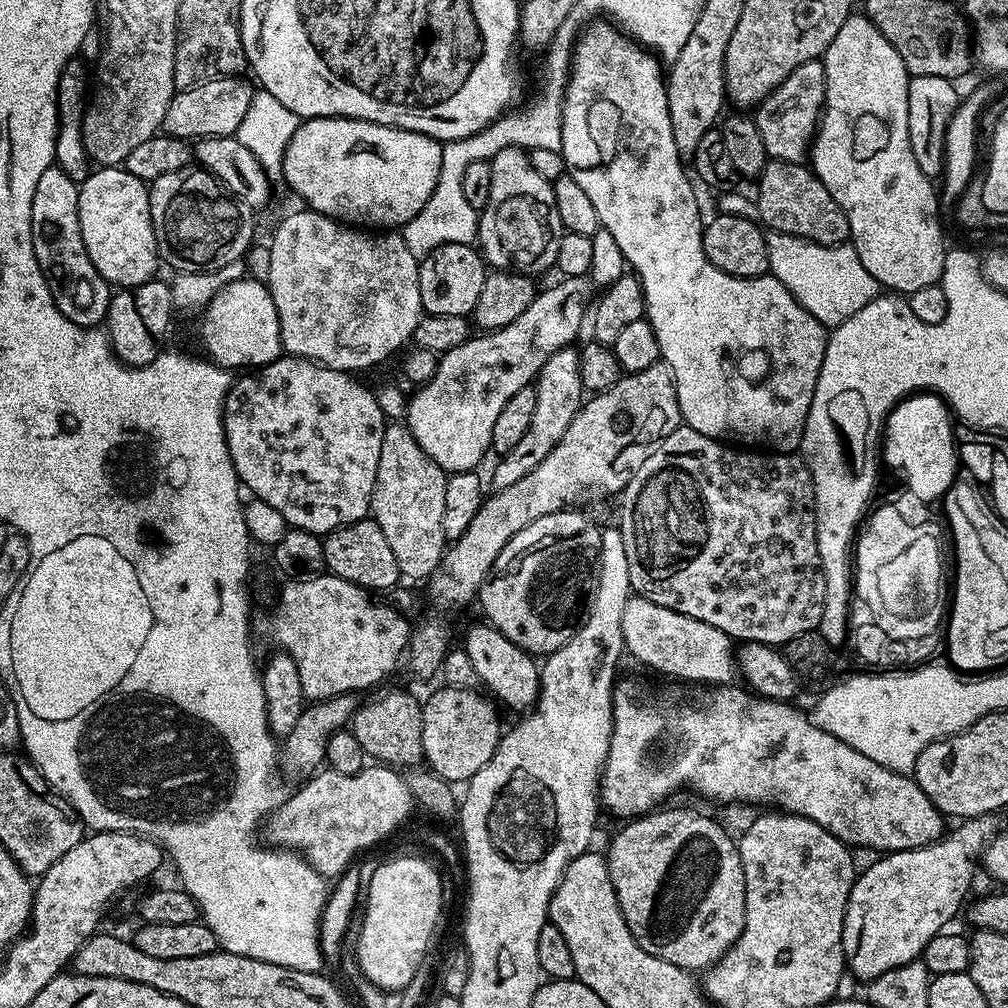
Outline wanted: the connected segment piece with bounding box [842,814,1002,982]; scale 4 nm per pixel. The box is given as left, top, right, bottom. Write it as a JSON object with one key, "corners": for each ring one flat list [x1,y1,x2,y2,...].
{"corners":[[999,815,974,816,965,819,956,829,936,841,921,848,911,848,901,852,889,852,876,858,868,869,861,871,852,881,852,889,846,902,846,914,842,926,842,950,847,971,857,981,869,982,887,971,894,970,912,960,919,960,926,950,926,942,939,932,945,931,956,915,961,915,972,879,978,872,978,861,983,857,989,842,1001,831]]}

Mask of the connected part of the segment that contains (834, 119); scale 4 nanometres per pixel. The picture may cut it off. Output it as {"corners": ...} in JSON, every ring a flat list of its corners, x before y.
{"corners":[[853,14,844,23,842,30,838,30,834,42,830,42,830,46,824,51,822,63,824,66,824,111,820,114,820,126,816,130,816,139,813,140,810,149,812,173,820,179,822,186,826,186,826,190,830,190,830,198,834,198,834,202,838,202,838,206,846,214,850,243,855,248,858,258,862,258,862,266,866,266,866,270,870,270,870,274,874,274,881,289,891,290,896,294,907,294,914,290,922,290,922,286,937,283,944,274,944,253,946,251,944,232,940,229,939,212,942,208,938,203,937,189,932,189,933,181,926,174,922,174,922,170,910,150,910,134,906,118,910,73,906,70,898,50,894,50,894,46,890,46,888,39,880,33,878,26,874,26,874,22,868,20,867,16]]}

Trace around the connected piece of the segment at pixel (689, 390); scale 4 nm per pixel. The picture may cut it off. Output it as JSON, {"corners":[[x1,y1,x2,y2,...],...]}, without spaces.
{"corners":[[596,18,596,19,593,19,593,20,592,20,592,21,591,21,591,23,589,23,589,24,588,24,588,25,587,25,587,27,585,27,585,28,584,28,584,29,583,29,583,31,581,31,581,33,580,33,580,35,579,35,579,39,578,39,578,41,576,41,576,44,575,44,575,48,574,48,574,50,573,50,573,52,572,52,572,63,571,63,571,72,570,72,570,74,569,74,569,76,568,76,568,78,567,78,567,79,566,79,566,83,565,83,565,86,564,86,564,103,563,103,563,104,561,104,561,105,560,105,560,125,561,125,561,126,562,126,562,146,561,146,561,147,560,147,560,150,559,150,559,151,560,151,560,153,561,153,561,154,562,154,562,155,563,155,563,156,564,156,564,167,565,167,565,169,566,169,566,174,567,174,567,175,568,175,568,176,569,176,569,177,570,177,570,178,574,178,574,182,578,182,578,186,582,186,582,190,583,190,583,191,584,191,584,192,585,192,585,194,586,194,586,195,588,195,588,196,589,196,589,197,590,197,590,202,594,202,594,210,598,210,598,218,599,218,599,219,600,219,600,226,601,226,601,228,605,228,605,229,606,229,606,231,609,231,609,232,610,232,610,235,611,235,611,237,613,237,613,238,614,238,614,241,616,241,616,242,617,242,617,244,618,244,618,249,620,249,620,251,621,251,621,252,622,252,622,254,623,254,623,255,624,255,624,258,625,258,625,261,626,261,626,264,627,264,627,267,628,267,628,268,629,268,629,269,631,269,631,271,632,271,632,272,633,272,633,273,634,273,634,274,635,274,635,275,636,275,636,276,637,276,637,277,638,277,638,279,639,279,639,280,640,280,640,285,641,285,641,286,642,286,642,290,643,290,643,291,644,291,644,311,645,311,645,313,646,313,646,318,647,318,647,320,649,320,649,321,650,321,650,322,651,322,651,323,652,323,652,329,653,329,653,330,654,330,654,334,655,334,655,335,656,335,656,337,657,337,657,338,658,338,658,346,659,346,659,347,660,347,660,354,661,354,661,357,662,357,662,360,663,360,663,363,665,363,665,364,668,364,668,365,669,365,669,366,670,366,670,370,671,370,671,371,672,371,672,373,673,373,673,374,674,374,674,382,675,382,675,383,676,383,676,393,677,393,677,394,678,394,678,406,679,406,679,407,680,407,680,415,681,415,681,417,682,417,682,420,683,420,683,423,684,423,684,424,685,424,685,425,687,425,687,427,690,427,690,428,693,428,693,429,694,429,694,430,698,430,698,434,706,434,706,435,707,435,707,436,708,436,708,437,709,437,709,438,711,438,711,440,718,440,718,441,721,441,721,442,735,442,735,443,736,443,736,444,737,444,737,445,740,445,740,446,755,446,755,447,756,447,756,448,757,448,757,449,760,449,760,450,771,450,771,451,773,451,773,452,786,452,786,453,789,453,789,454,792,454,792,453,795,453,795,452,796,452,796,451,797,451,797,449,799,449,799,448,800,448,800,447,801,447,801,445,803,445,803,443,804,443,804,427,805,427,805,426,806,426,806,418,807,418,807,417,808,417,808,411,809,411,809,410,810,410,810,406,811,406,811,405,812,405,812,399,813,399,813,398,814,398,814,390,815,390,815,389,816,389,816,387,817,387,817,386,818,386,818,374,819,374,819,373,820,373,820,371,821,371,821,370,822,370,822,362,823,362,823,361,824,361,824,355,825,355,825,354,826,354,826,346,827,346,827,345,828,345,828,337,829,337,829,335,830,335,830,332,829,332,829,329,828,329,828,328,827,328,827,327,825,327,825,325,822,325,822,324,820,324,820,323,819,323,819,322,818,322,818,318,814,318,814,314,810,314,810,310,806,310,806,309,805,309,805,308,804,308,804,307,802,307,802,305,801,305,801,304,800,304,800,303,799,303,799,302,798,302,798,301,796,301,796,299,795,299,795,298,794,298,794,294,790,294,790,290,786,290,786,286,782,286,782,282,778,282,778,281,777,281,777,280,776,280,776,278,775,278,775,276,773,276,773,275,771,275,771,274,765,274,765,275,762,275,762,276,756,276,756,277,754,277,754,279,753,279,753,280,743,280,743,279,742,279,742,278,738,278,738,277,737,277,737,276,731,276,731,275,730,275,730,274,726,274,726,273,725,273,725,272,723,272,723,271,722,271,722,270,718,270,718,266,714,266,714,265,713,265,713,264,712,264,712,263,711,263,711,262,709,262,709,261,708,261,708,259,707,259,707,258,706,258,706,254,705,254,705,253,704,253,704,241,703,241,703,239,701,239,701,237,700,237,700,236,699,236,699,235,698,235,698,224,697,224,697,228,696,228,696,220,695,220,695,216,696,216,696,211,698,211,698,210,699,210,699,208,700,208,700,204,699,204,699,202,698,202,698,201,696,201,696,192,695,192,695,190,694,190,694,189,692,189,692,184,693,184,693,181,692,181,692,180,691,180,691,179,690,179,690,176,689,176,689,173,688,173,688,172,687,172,687,171,686,171,686,168,685,168,685,172,686,172,686,173,684,173,684,168,683,168,683,166,682,166,682,165,680,165,680,163,682,163,682,157,681,157,681,155,680,155,680,151,679,151,679,150,678,150,678,146,674,146,674,126,670,126,670,110,669,110,669,109,668,109,668,85,667,85,667,83,666,83,666,76,665,76,665,73,664,73,664,72,663,72,663,71,662,71,662,68,661,68,661,72,660,72,660,67,662,67,662,64,661,64,661,61,660,61,660,60,659,60,659,59,657,59,657,57,656,57,656,56,655,56,655,55,653,55,653,53,651,53,651,52,649,52,649,51,647,51,647,50,645,50,645,49,644,49,644,48,643,48,643,47,641,47,641,45,639,45,639,44,637,44,637,43,636,43,636,41,635,41,635,40,633,40,633,39,632,39,632,37,631,37,631,36,629,36,629,35,627,35,627,34,625,34,625,33,624,33,624,32,623,32,623,31,621,31,621,29,620,29,620,28,619,28,619,27,617,27,617,25,615,25,615,24,613,24,613,23,611,23,611,22,609,22,609,21,608,21,608,20,607,20,607,19,604,19,604,18]]}

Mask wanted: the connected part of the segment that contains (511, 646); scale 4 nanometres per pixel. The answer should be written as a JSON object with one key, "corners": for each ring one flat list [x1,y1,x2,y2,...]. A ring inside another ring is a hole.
{"corners":[[479,623,464,636,464,652,468,655,467,667,475,672,477,681,481,685,484,683,483,687,501,705,504,703,508,708,524,708,520,710,531,709,540,697,540,668,532,661,535,659,514,642,510,642,510,638,506,638,491,624]]}

